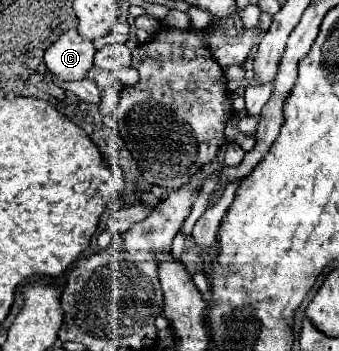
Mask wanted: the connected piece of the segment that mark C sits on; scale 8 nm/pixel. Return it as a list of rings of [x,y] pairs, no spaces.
[[[66,31],[54,45],[48,47],[44,63],[60,81],[86,79],[94,65],[94,43],[78,31]]]

